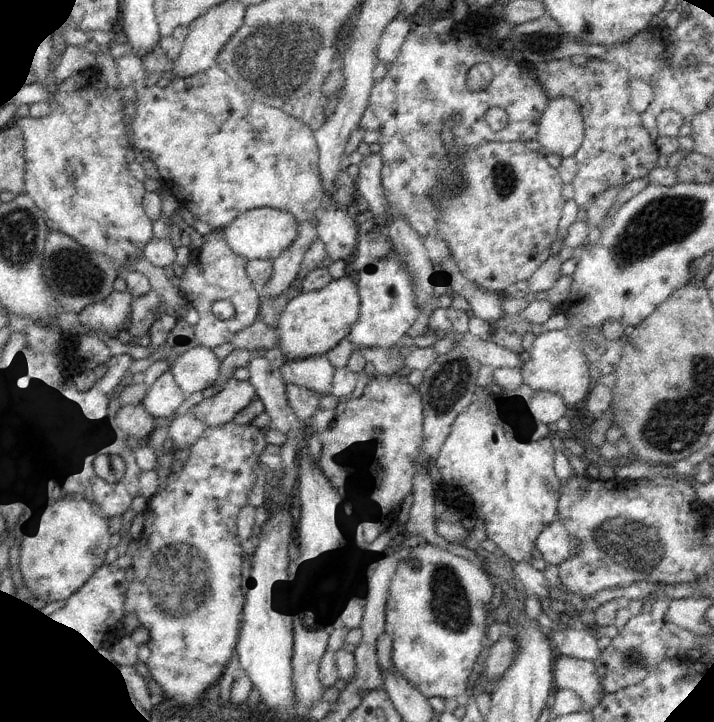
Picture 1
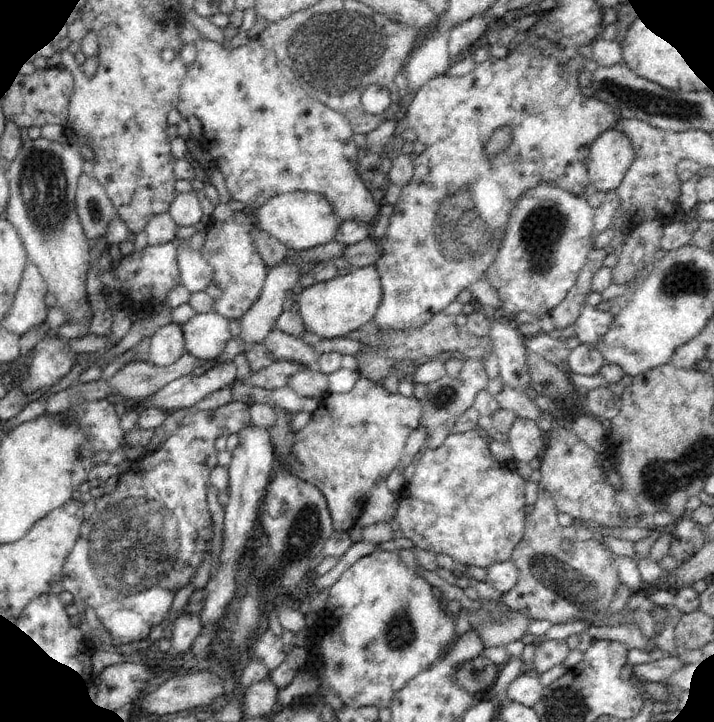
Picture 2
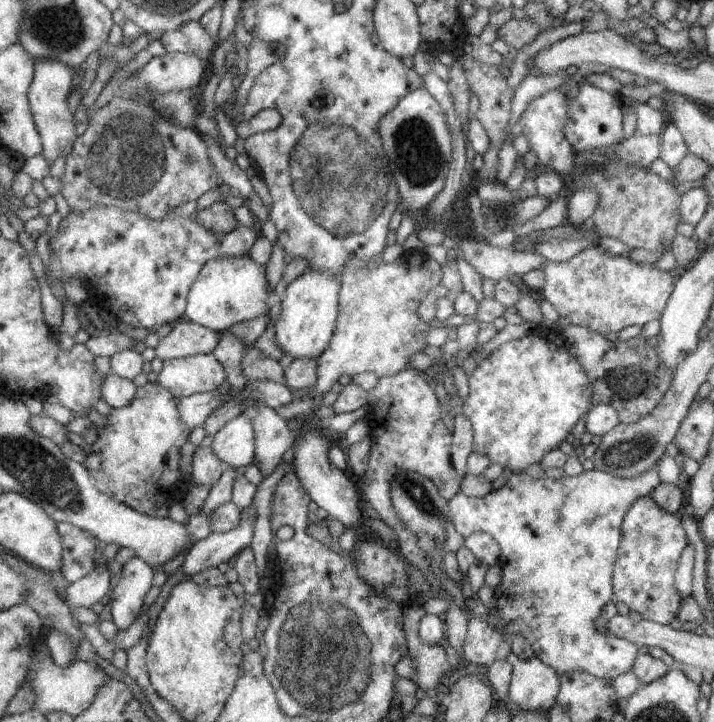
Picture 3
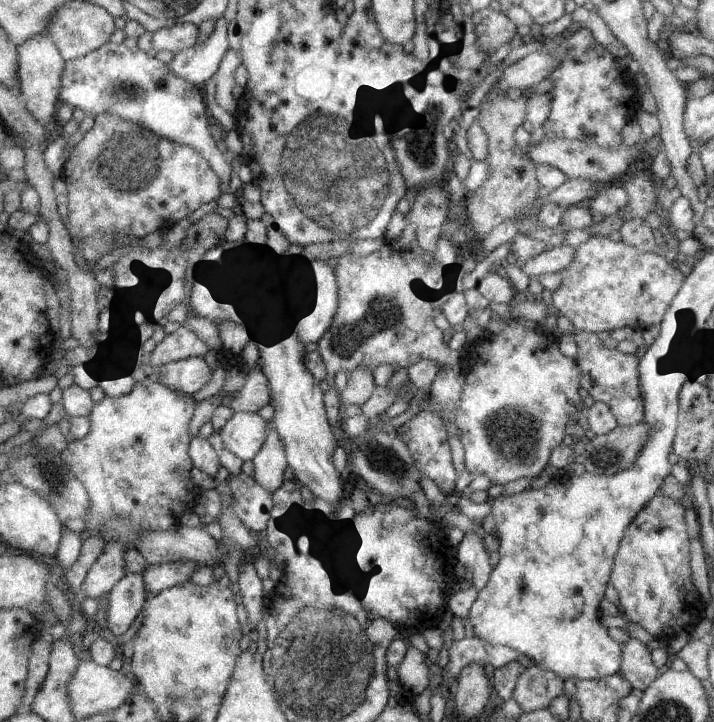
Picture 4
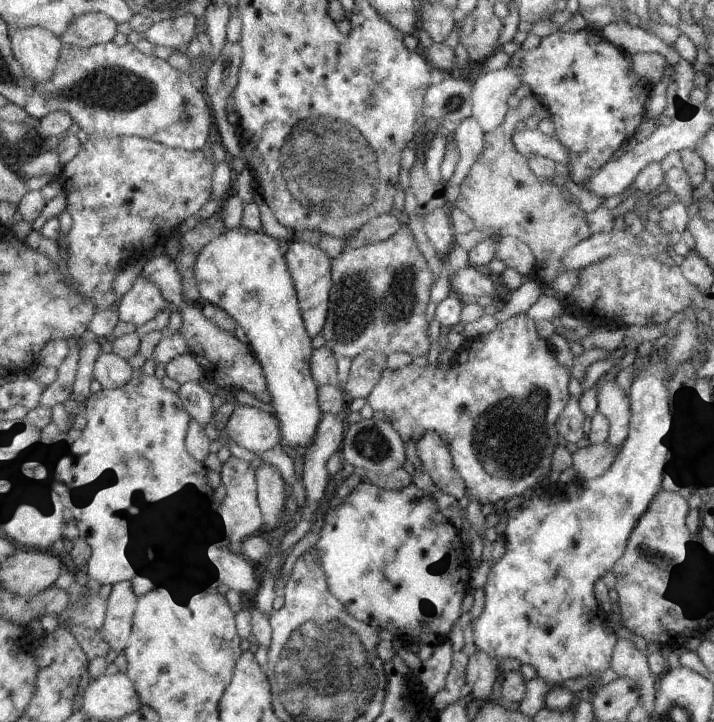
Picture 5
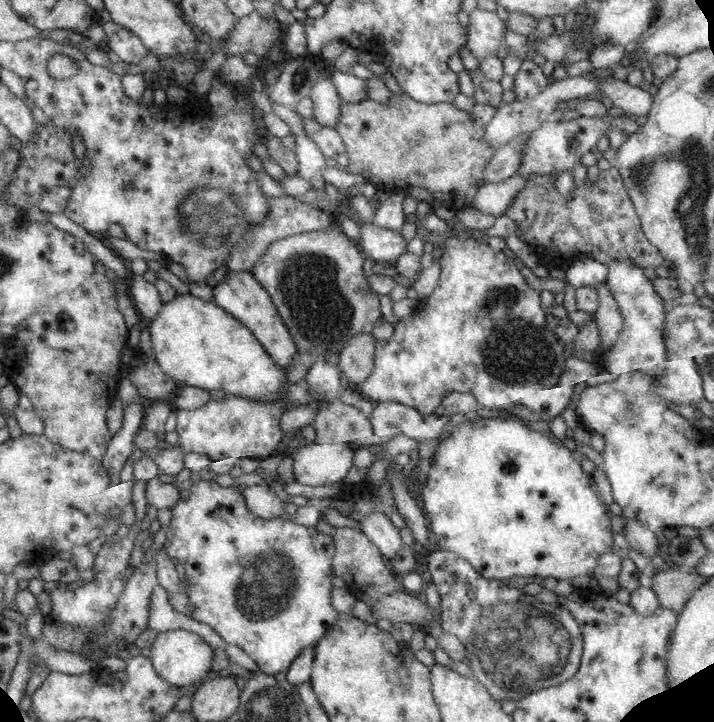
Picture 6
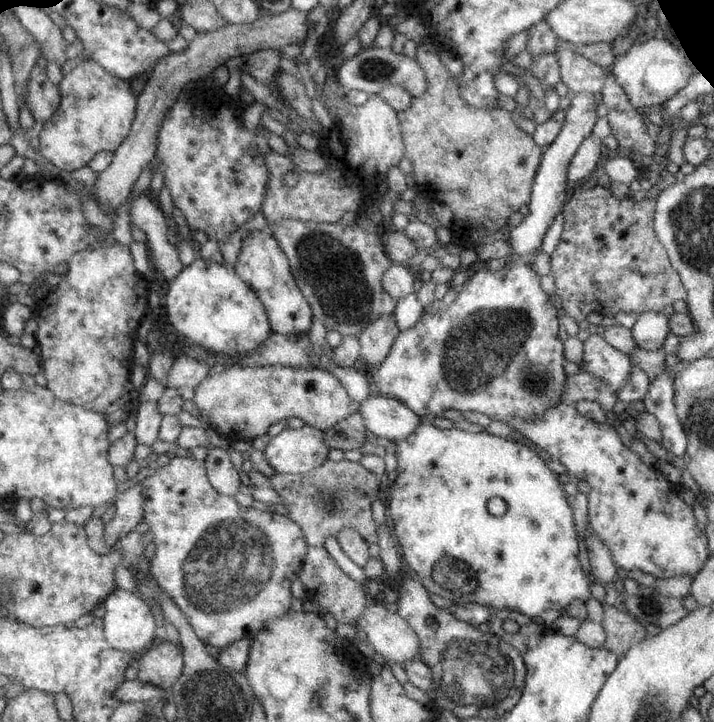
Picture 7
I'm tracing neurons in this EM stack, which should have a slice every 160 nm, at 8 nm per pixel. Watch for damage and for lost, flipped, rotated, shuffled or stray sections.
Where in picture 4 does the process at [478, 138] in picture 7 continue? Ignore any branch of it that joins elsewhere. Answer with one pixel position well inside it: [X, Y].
[509, 194]

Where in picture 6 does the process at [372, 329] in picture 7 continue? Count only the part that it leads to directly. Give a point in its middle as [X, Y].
[356, 360]

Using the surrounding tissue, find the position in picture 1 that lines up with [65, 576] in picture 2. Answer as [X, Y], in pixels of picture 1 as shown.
[114, 630]

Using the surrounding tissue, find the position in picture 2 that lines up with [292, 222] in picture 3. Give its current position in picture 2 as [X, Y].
[406, 215]

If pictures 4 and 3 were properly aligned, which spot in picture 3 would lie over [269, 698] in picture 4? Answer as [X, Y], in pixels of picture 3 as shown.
[269, 698]

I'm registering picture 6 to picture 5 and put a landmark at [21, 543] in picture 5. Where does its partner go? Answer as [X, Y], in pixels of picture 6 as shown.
[185, 692]

